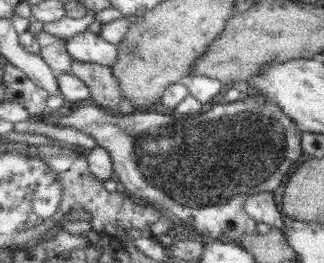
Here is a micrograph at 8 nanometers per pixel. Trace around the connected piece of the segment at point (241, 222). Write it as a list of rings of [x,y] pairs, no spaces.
[[[263,94],[251,97],[242,96],[239,100],[232,103],[214,105],[213,108],[203,112],[203,114],[180,116],[179,118],[146,110],[138,110],[131,115],[114,114],[114,112],[110,113],[105,108],[89,102],[80,104],[75,111],[72,111],[65,117],[59,117],[59,120],[53,122],[53,124],[75,128],[91,136],[99,146],[107,149],[111,153],[116,176],[125,186],[126,193],[132,198],[156,205],[165,213],[174,214],[181,221],[194,227],[199,234],[205,234],[205,236],[211,236],[211,238],[221,238],[224,241],[232,241],[229,238],[239,238],[239,236],[244,236],[244,234],[259,234],[255,222],[251,220],[251,215],[245,211],[245,202],[247,202],[250,196],[260,192],[275,192],[279,186],[283,186],[285,182],[288,182],[292,176],[291,172],[295,170],[295,164],[301,160],[301,156],[304,153],[302,136],[305,132],[303,132],[303,129],[299,129],[299,125],[281,109],[279,104],[275,103],[275,100]]]

